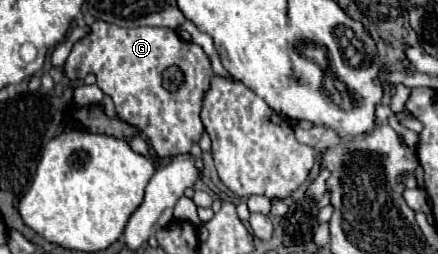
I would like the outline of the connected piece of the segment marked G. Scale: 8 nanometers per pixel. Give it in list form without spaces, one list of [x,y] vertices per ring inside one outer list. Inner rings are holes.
[[[95,20],[89,26],[89,34],[73,44],[63,72],[73,82],[95,74],[103,94],[113,98],[119,118],[135,124],[159,160],[189,154],[193,142],[201,140],[199,110],[203,92],[213,78],[211,62],[197,44],[181,40],[171,28],[121,28]],[[171,66],[183,72],[183,84],[175,90],[163,88],[163,72]]]

